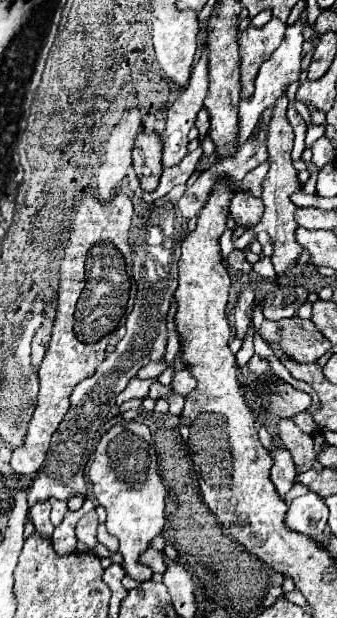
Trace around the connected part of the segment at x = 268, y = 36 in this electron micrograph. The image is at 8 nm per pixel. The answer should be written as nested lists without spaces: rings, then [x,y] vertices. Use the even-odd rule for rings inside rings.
[[[272,18],[268,24],[264,24],[262,28],[254,28],[248,26],[240,38],[240,82],[242,82],[242,96],[250,98],[254,92],[254,76],[258,74],[260,64],[270,56],[270,52],[274,52],[274,48],[278,48],[278,44],[284,38],[284,30],[286,24],[280,22],[278,18]]]

